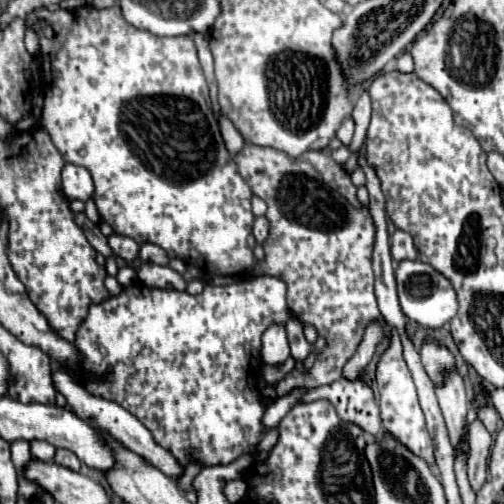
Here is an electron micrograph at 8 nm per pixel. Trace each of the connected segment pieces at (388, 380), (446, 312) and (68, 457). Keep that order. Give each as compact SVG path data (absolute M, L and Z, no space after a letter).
M391 332L391 344L381 354L381 360L377 364L377 384L381 388L379 408L381 408L383 428L389 434L393 434L401 444L405 444L413 454L417 454L419 458L423 458L427 464L433 466L435 464L435 460L433 460L433 440L427 432L423 410L419 406L417 390L415 390L413 378L409 374L409 368L405 364L405 358L403 358L403 348L401 348L401 340L399 340L397 332Z
M405 260L399 264L395 276L397 276L397 288L399 288L399 302L407 318L415 320L425 328L441 328L457 314L459 304L457 304L455 290L443 274L433 270L433 266L421 260L413 260L413 262Z
M57 448L57 454L55 454L55 462L59 464L59 466L65 466L65 468L69 468L69 470L79 470L79 466L81 466L81 462L79 462L79 458L71 452L71 450L63 450L63 448Z

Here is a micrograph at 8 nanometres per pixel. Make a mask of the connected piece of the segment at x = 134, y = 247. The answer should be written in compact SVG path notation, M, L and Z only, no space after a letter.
M113 234L107 238L109 240L109 246L113 248L115 256L121 256L123 260L135 260L139 256L139 244L127 236L121 236L121 234Z

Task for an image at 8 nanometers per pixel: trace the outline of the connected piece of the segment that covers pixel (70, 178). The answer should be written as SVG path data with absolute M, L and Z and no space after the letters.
M65 164L65 168L63 168L63 192L71 200L87 202L95 192L91 174L83 166Z

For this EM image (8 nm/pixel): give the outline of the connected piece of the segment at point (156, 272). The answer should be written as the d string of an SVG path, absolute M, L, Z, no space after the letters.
M143 262L137 270L137 276L145 286L157 286L161 290L185 290L187 286L183 276L171 270L169 266L157 266L157 264Z

